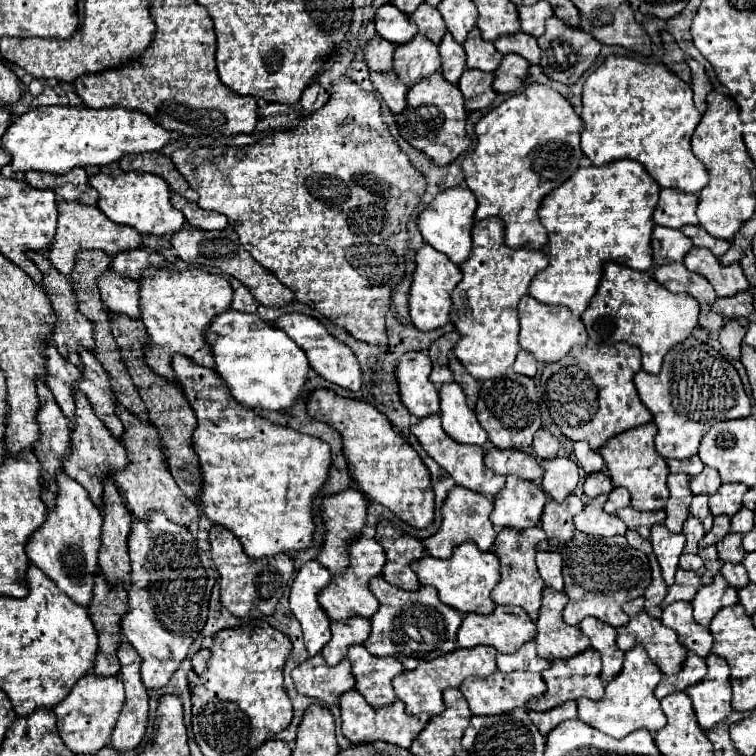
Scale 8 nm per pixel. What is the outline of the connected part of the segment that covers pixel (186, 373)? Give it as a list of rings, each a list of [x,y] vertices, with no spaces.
[[[182,354],[172,356],[172,370],[198,418],[192,446],[198,454],[202,470],[202,486],[198,494],[202,514],[212,524],[228,528],[240,540],[244,554],[250,558],[264,558],[280,552],[298,552],[308,548],[312,544],[314,532],[312,500],[328,478],[330,446],[314,436],[306,436],[284,426],[274,426],[272,422],[256,416],[252,410],[234,402],[234,398],[228,394],[228,388],[224,382],[220,382],[214,370],[198,366]]]

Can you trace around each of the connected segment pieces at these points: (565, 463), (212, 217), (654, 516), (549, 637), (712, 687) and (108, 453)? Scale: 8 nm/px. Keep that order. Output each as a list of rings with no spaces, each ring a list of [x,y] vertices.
[[[552,458],[546,462],[546,472],[542,480],[544,492],[556,500],[562,502],[568,494],[574,492],[578,484],[578,466],[570,458]]]
[[[172,194],[170,202],[172,202],[172,206],[182,210],[182,214],[186,216],[188,224],[192,224],[192,226],[196,226],[200,230],[224,230],[226,224],[228,224],[228,218],[224,214],[202,210],[198,204],[188,202],[178,194]]]
[[[632,506],[624,508],[624,510],[618,510],[616,512],[630,530],[636,530],[642,538],[648,538],[650,536],[650,528],[658,522],[664,522],[666,518],[666,512],[664,510],[652,510],[652,512],[638,512],[634,510]]]
[[[552,588],[542,590],[542,608],[536,622],[536,648],[546,660],[570,658],[590,648],[588,636],[584,636],[578,626],[568,626],[562,620],[566,604],[568,596],[564,592],[556,592]]]
[[[708,654],[706,664],[708,664],[706,676],[698,684],[688,686],[686,690],[694,704],[698,724],[704,730],[712,728],[732,712],[728,664],[718,654]]]
[[[76,388],[74,390],[74,402],[76,402],[76,418],[68,422],[70,426],[70,454],[64,456],[62,470],[74,478],[78,484],[82,484],[90,496],[90,500],[102,508],[102,478],[110,476],[112,470],[124,468],[128,464],[124,446],[112,436],[112,432],[104,426],[104,422],[94,414],[90,408],[88,398]]]

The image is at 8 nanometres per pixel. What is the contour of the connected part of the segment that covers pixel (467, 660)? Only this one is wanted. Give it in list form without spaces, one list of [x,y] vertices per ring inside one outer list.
[[[474,646],[474,648],[456,648],[452,654],[442,654],[440,658],[420,662],[416,670],[404,670],[392,680],[396,696],[406,704],[408,714],[420,714],[426,712],[430,716],[436,716],[444,712],[442,692],[444,688],[458,688],[468,676],[480,676],[486,678],[496,672],[496,650],[492,646]]]

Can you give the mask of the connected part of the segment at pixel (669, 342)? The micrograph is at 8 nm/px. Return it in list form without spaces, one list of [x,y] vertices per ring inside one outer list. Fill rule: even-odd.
[[[608,262],[604,264],[598,292],[580,318],[586,326],[590,342],[634,344],[642,352],[642,368],[648,374],[658,374],[662,368],[662,358],[668,350],[676,346],[676,342],[684,342],[698,326],[698,310],[698,302],[690,294],[674,294],[660,286],[648,272],[638,272],[628,266]]]

